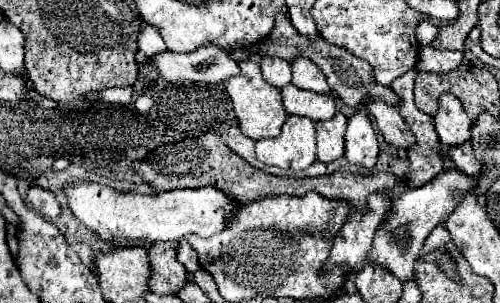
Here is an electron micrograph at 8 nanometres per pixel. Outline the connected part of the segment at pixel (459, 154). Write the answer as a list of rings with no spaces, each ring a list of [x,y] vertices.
[[[466,144],[466,146],[450,146],[448,154],[456,162],[456,166],[460,166],[462,172],[466,172],[466,174],[480,172],[480,164],[476,162],[476,156],[474,156],[474,150],[472,150],[470,144]]]

